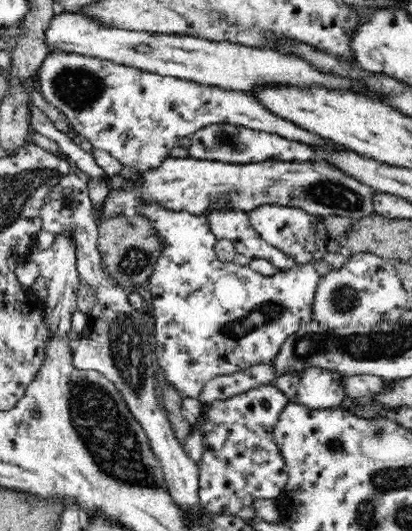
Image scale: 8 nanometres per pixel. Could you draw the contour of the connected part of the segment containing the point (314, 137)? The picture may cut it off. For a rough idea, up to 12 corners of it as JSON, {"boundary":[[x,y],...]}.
{"boundary":[[89,55],[37,70],[70,128],[128,169],[225,123],[348,152],[260,99]]}

